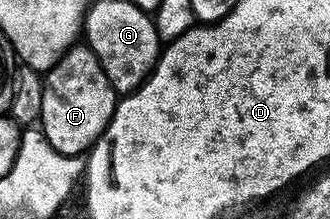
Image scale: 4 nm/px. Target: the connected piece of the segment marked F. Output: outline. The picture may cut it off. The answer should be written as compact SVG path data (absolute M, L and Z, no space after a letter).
M75 44L51 70L45 71L42 87L44 104L40 129L44 136L56 148L56 152L85 155L95 140L106 131L119 99L108 76L104 76L104 68L100 68L100 60L96 60L89 46Z

